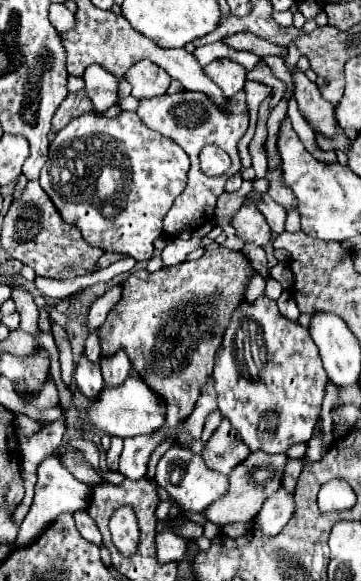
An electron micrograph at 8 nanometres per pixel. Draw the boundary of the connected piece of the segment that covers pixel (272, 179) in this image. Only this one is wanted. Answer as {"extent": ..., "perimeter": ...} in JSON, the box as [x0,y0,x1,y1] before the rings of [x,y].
{"extent":[265,168,297,212],"perimeter":[[[281,168],[267,172],[265,178],[267,178],[267,182],[269,182],[267,194],[269,194],[275,202],[279,202],[287,212],[289,212],[289,210],[295,210],[295,208],[297,208],[297,198],[293,198],[293,192],[289,190],[289,186],[283,184]]]}

